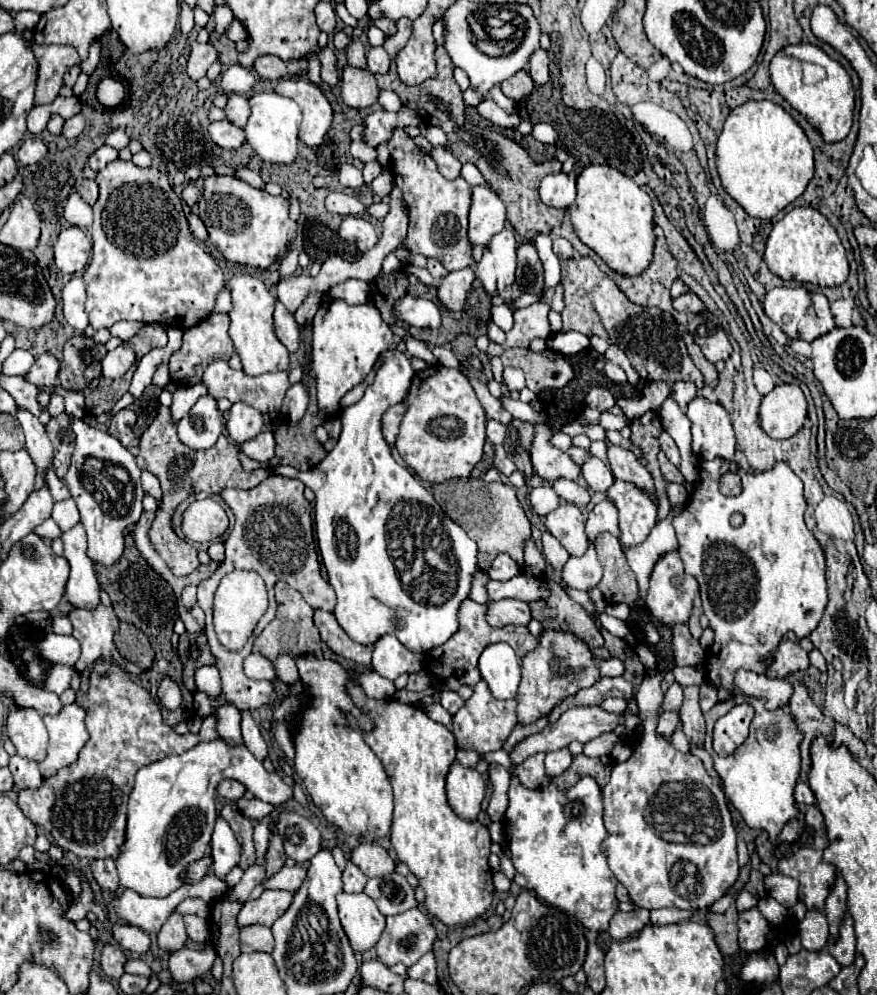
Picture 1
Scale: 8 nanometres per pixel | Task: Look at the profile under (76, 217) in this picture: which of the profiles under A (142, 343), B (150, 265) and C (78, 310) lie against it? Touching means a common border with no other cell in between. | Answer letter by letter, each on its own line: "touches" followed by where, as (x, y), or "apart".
A: apart
B: touches (93, 218)
C: apart

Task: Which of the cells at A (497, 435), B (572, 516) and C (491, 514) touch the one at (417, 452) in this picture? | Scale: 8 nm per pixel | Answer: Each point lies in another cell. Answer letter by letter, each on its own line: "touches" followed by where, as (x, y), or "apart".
A: touches (485, 430)
B: apart
C: touches (450, 479)

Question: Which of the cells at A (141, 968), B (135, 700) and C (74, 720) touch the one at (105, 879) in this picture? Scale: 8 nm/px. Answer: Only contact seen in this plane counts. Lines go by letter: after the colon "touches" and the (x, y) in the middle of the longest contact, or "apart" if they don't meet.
A: apart
B: touches (103, 858)
C: apart

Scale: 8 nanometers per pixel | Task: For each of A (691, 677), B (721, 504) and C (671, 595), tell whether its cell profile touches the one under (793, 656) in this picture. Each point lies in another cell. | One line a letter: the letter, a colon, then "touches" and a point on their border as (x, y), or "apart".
A: apart
B: touches (771, 655)
C: apart

